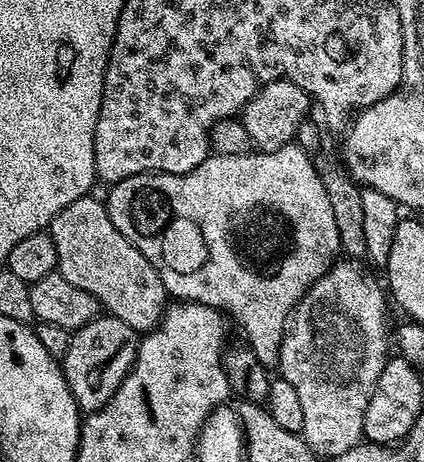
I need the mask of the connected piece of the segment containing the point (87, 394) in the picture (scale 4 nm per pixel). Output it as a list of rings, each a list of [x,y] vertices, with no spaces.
[[[101,314],[72,332],[72,341],[62,357],[62,367],[81,413],[97,412],[110,402],[110,398],[114,398],[118,386],[122,386],[136,360],[137,347],[138,333],[117,316]]]

